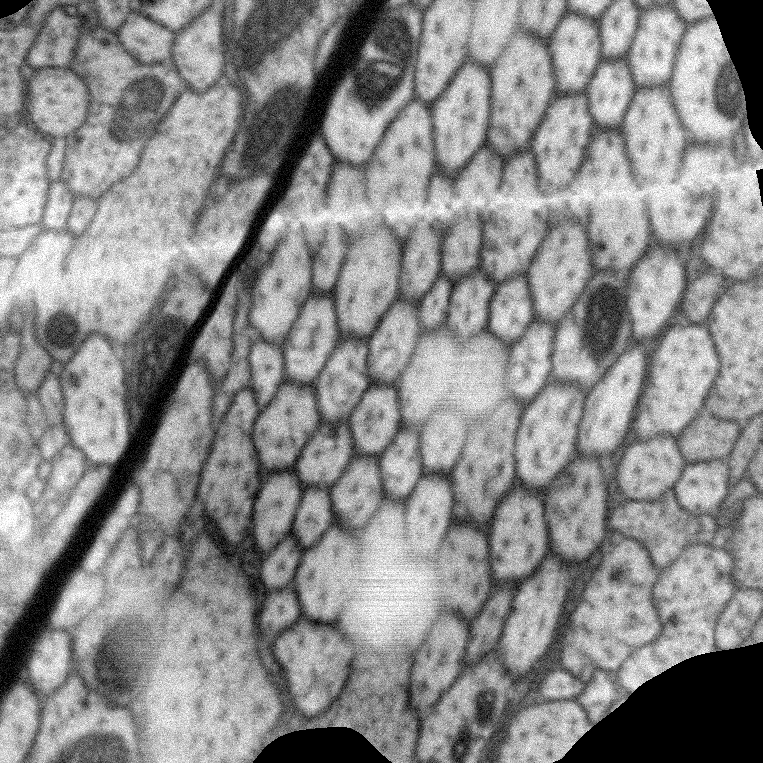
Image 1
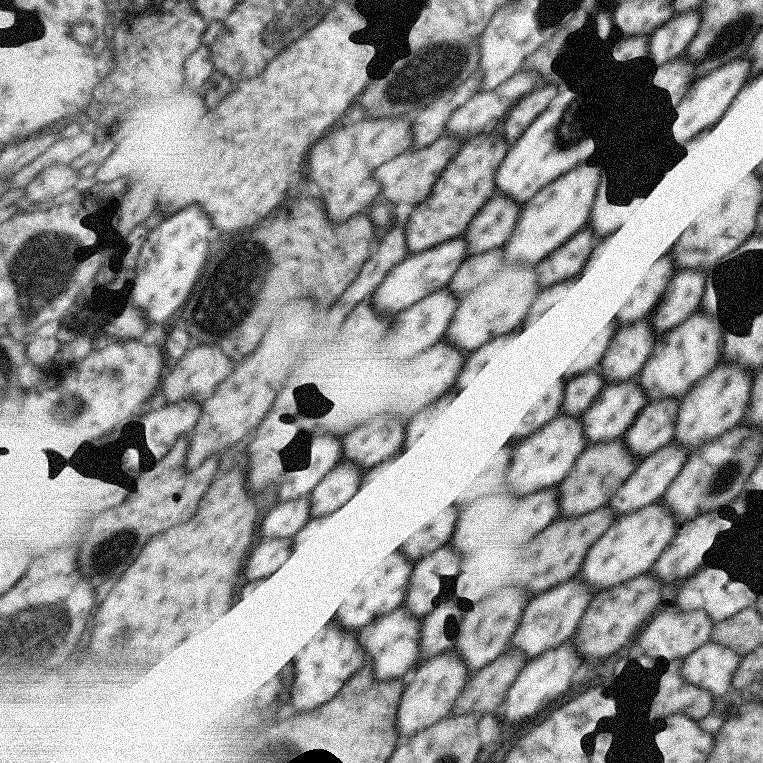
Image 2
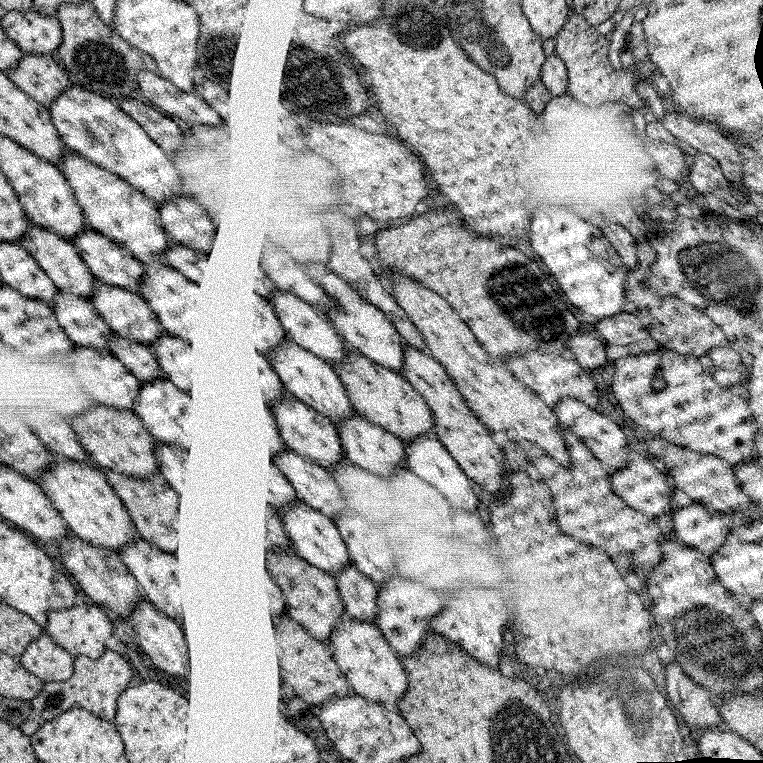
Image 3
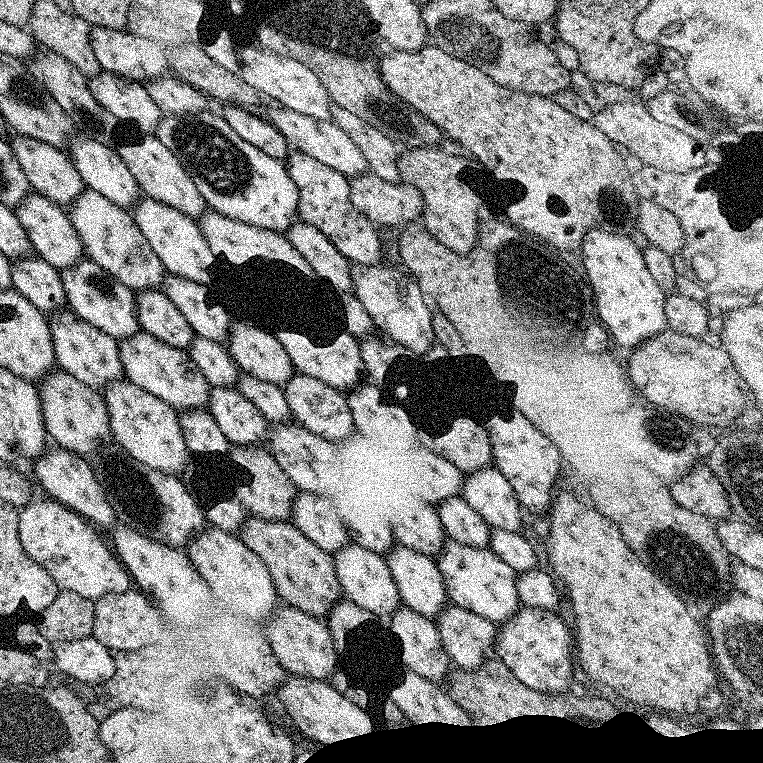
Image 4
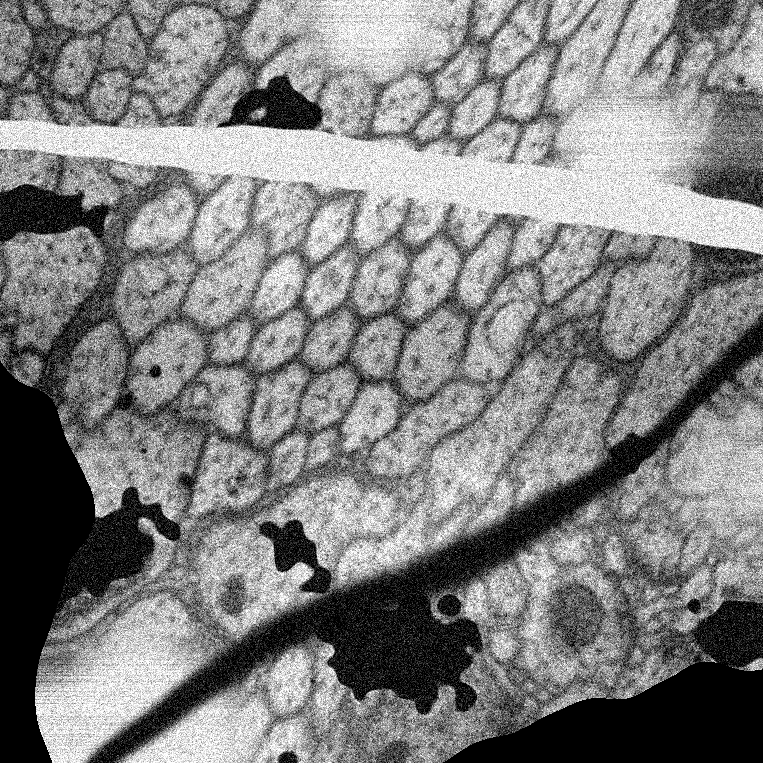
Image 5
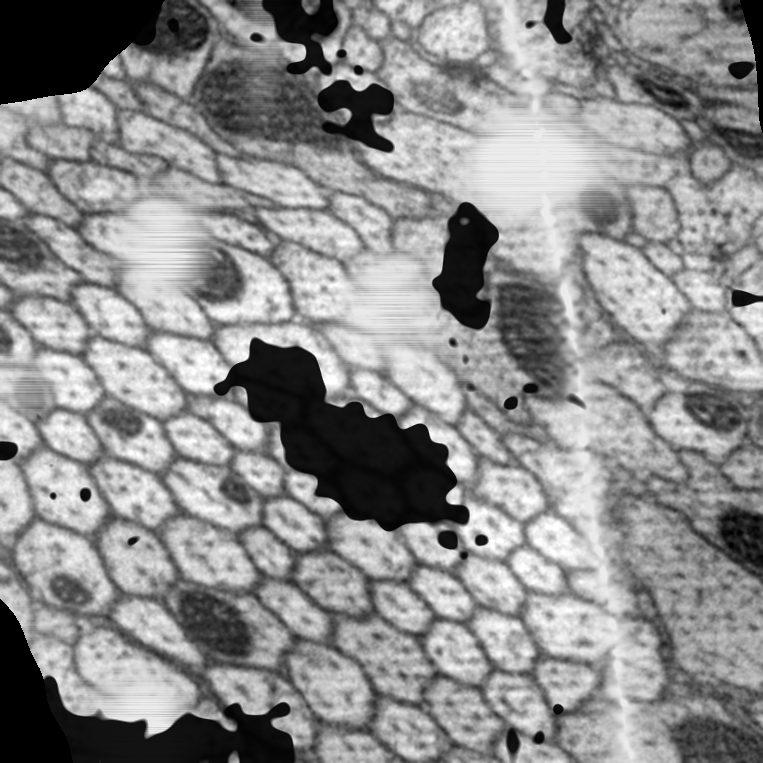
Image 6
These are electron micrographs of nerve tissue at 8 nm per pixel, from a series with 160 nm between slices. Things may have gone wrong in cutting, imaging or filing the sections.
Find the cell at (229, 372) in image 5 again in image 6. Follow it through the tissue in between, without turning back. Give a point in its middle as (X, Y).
(565, 685)

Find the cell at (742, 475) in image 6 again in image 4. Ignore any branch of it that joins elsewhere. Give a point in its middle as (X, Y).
(699, 490)

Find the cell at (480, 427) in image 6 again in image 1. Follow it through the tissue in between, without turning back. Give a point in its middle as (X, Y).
(266, 360)

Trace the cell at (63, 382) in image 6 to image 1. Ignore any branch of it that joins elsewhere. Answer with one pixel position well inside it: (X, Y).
(575, 52)

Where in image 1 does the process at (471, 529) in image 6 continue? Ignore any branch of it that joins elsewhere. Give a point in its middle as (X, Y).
(326, 455)

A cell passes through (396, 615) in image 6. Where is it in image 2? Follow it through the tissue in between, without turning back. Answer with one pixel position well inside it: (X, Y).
(534, 513)

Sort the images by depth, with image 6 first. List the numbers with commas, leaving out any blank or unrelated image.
6, 4, 1, 2, 3, 5

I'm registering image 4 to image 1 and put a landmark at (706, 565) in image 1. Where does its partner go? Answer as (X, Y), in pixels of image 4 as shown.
(133, 723)

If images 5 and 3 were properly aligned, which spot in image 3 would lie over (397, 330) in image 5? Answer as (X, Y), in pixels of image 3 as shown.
(335, 401)

